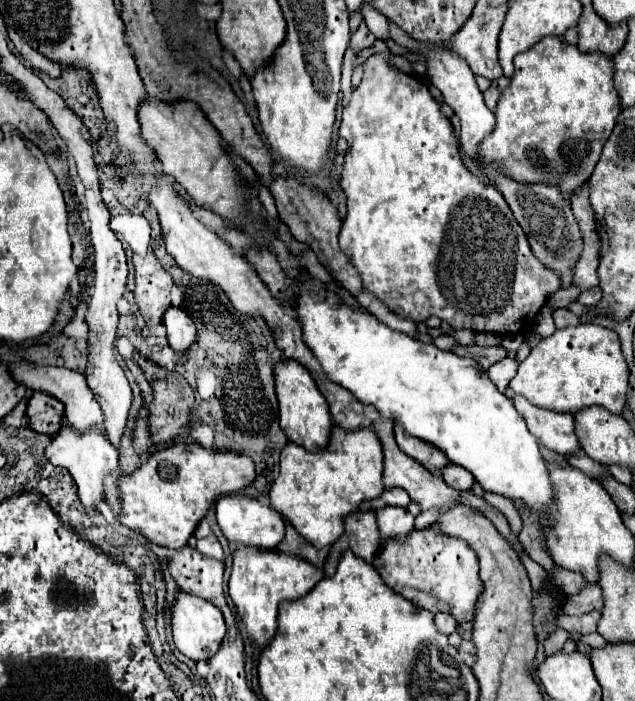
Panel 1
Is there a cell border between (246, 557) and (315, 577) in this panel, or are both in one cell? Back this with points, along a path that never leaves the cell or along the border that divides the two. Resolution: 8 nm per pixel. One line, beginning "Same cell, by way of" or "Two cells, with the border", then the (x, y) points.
Same cell, by way of (262, 558), (300, 571)

